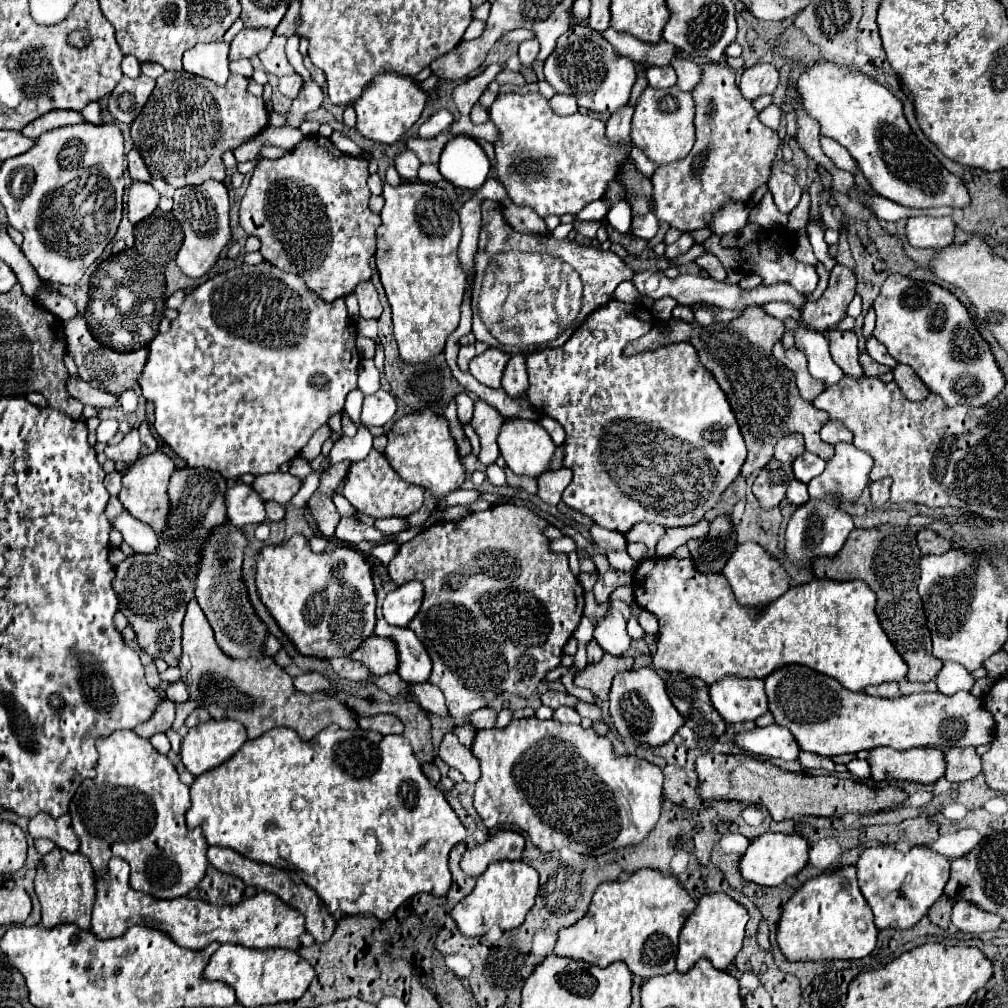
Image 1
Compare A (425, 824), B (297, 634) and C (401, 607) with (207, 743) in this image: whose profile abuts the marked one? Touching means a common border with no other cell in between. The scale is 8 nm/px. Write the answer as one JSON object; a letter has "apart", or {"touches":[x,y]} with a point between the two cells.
{"A":{"touches":[223,763]},"B":"apart","C":"apart"}

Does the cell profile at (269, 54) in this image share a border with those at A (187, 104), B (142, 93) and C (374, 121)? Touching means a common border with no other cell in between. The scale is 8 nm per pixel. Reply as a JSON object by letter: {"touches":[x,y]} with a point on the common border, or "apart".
{"A":"apart","B":"apart","C":"apart"}

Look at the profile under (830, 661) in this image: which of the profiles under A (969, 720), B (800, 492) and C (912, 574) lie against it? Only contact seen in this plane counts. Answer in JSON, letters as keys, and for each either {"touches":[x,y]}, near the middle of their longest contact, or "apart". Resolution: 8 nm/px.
{"A":{"touches":[801,665]},"B":"apart","C":{"touches":[875,615]}}

